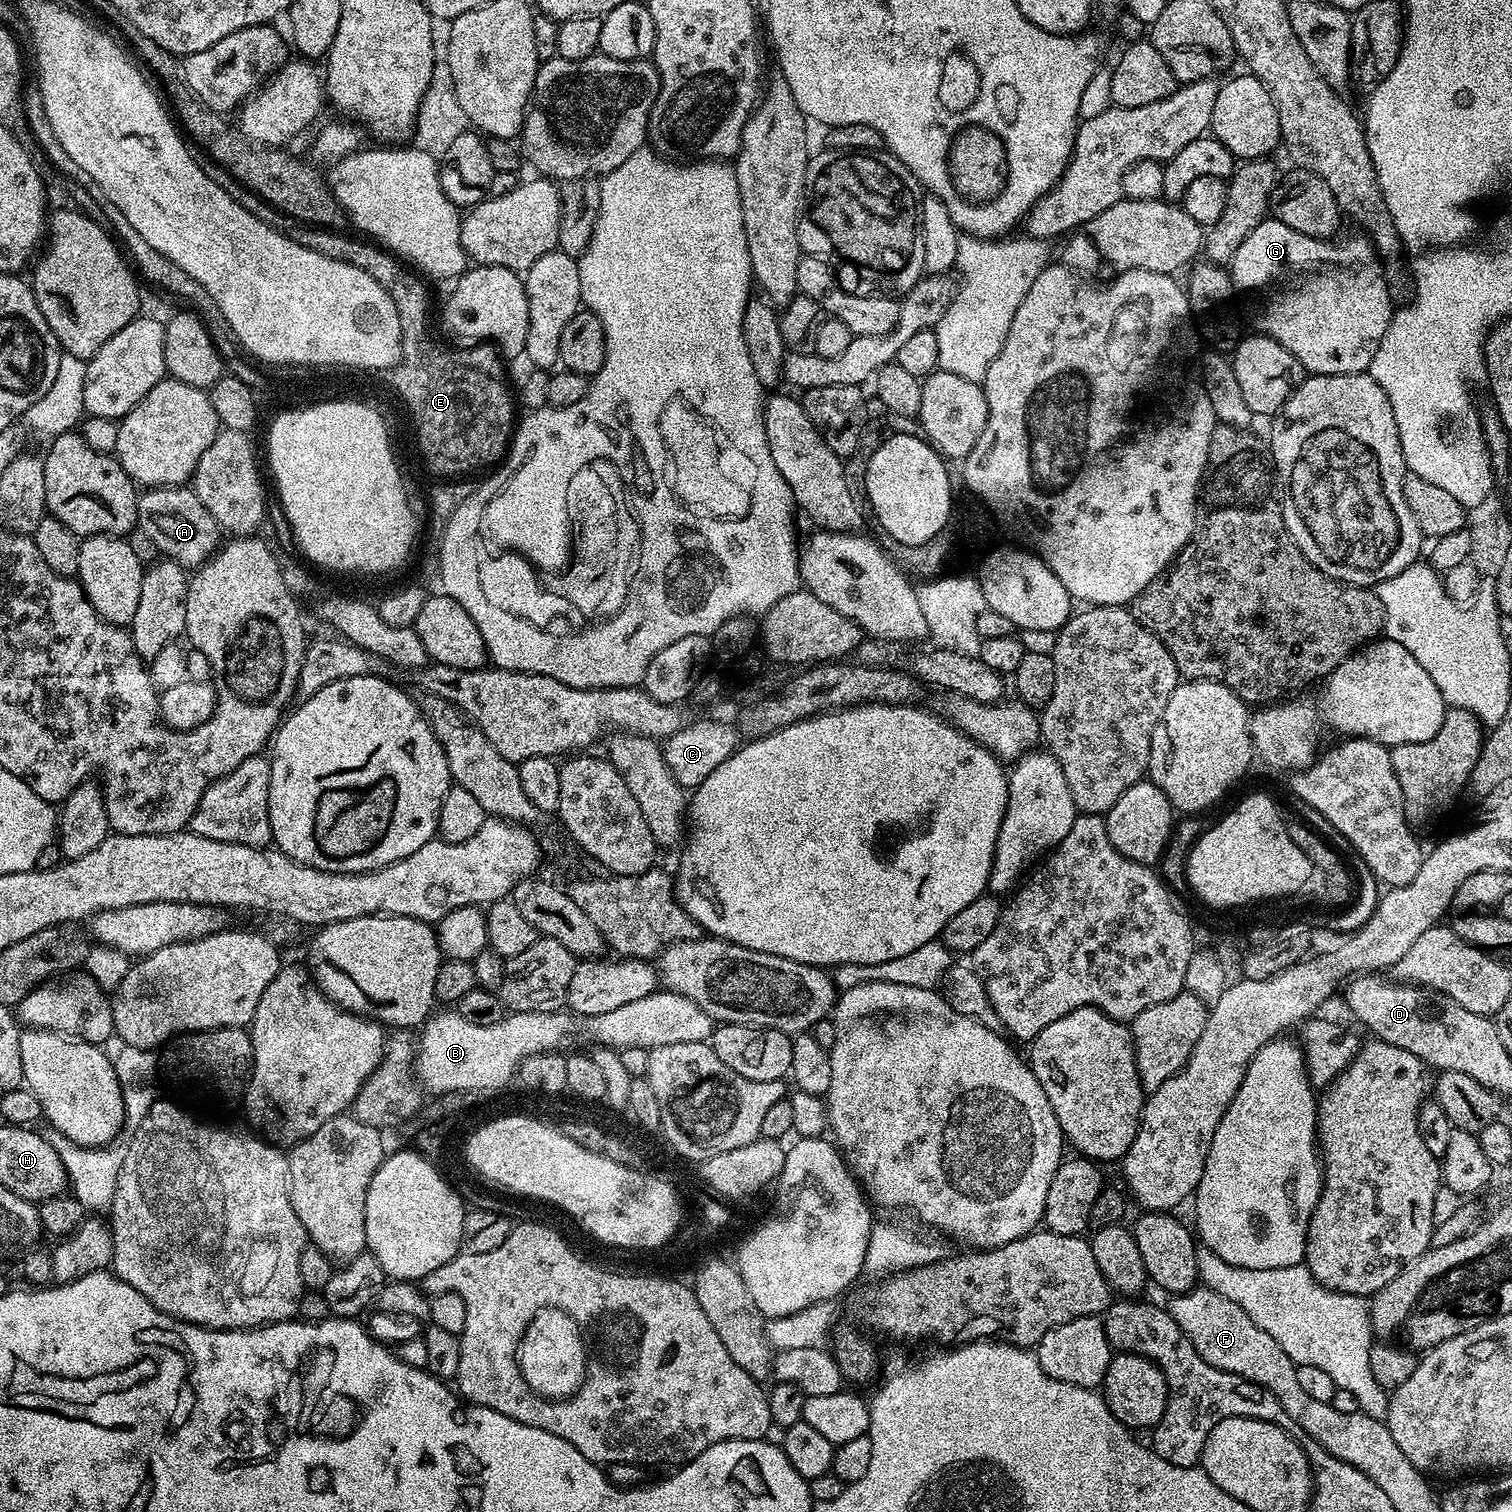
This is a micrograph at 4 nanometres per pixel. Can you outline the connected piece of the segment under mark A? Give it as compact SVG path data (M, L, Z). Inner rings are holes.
M191 487L145 489L136 502L137 527L153 539L156 550L169 560L175 560L186 570L195 570L216 553L222 543L222 529L198 502Z

